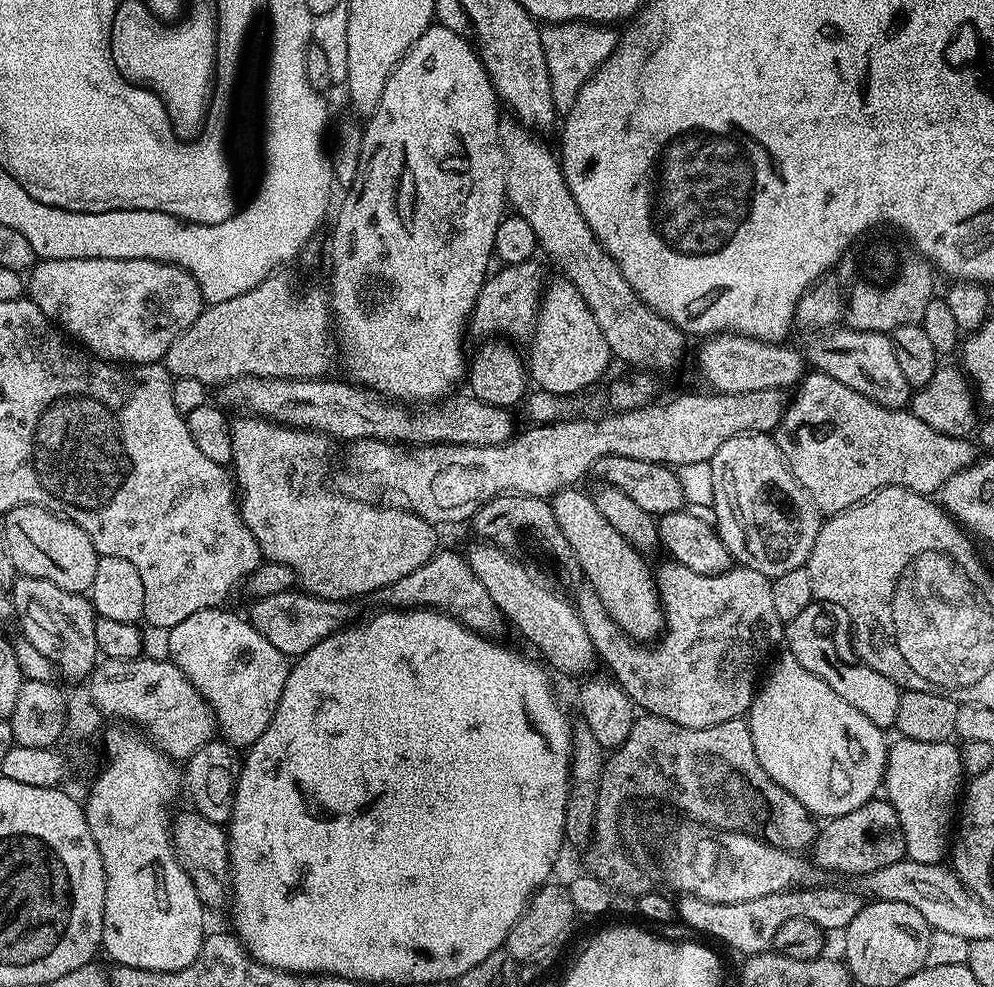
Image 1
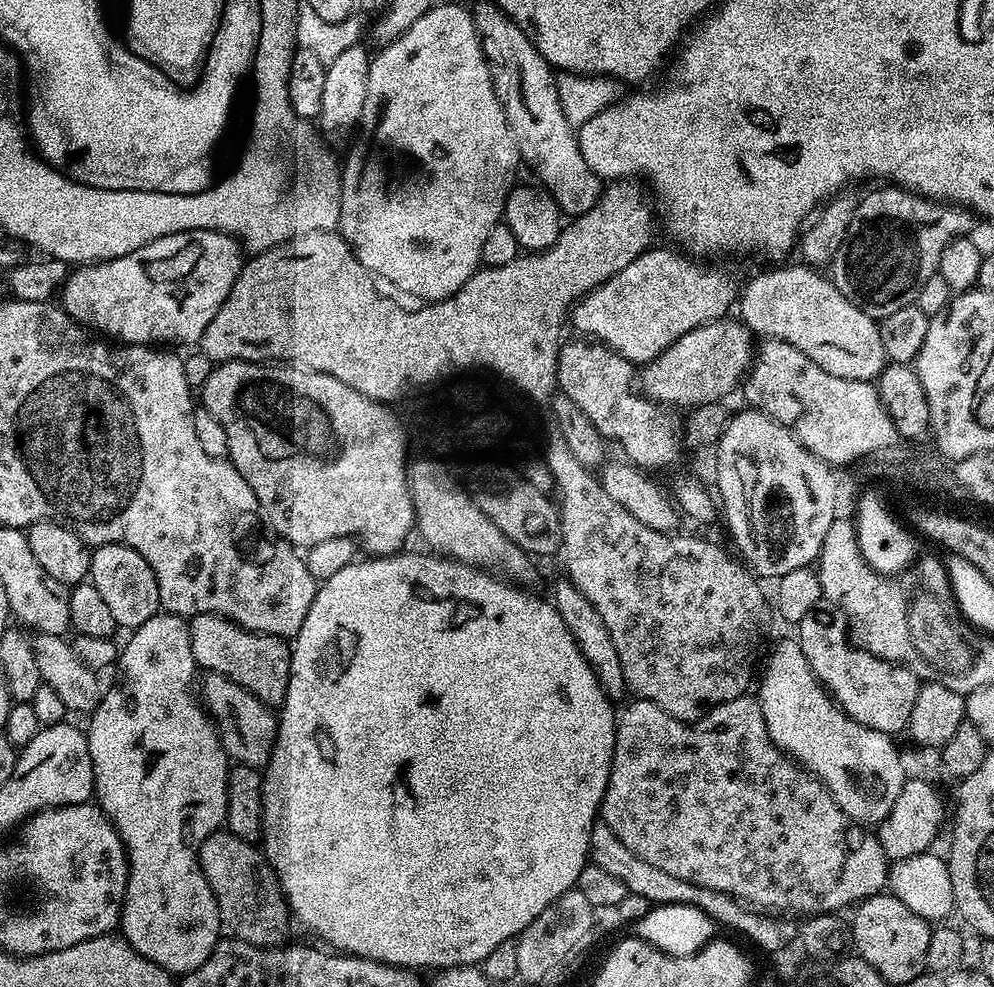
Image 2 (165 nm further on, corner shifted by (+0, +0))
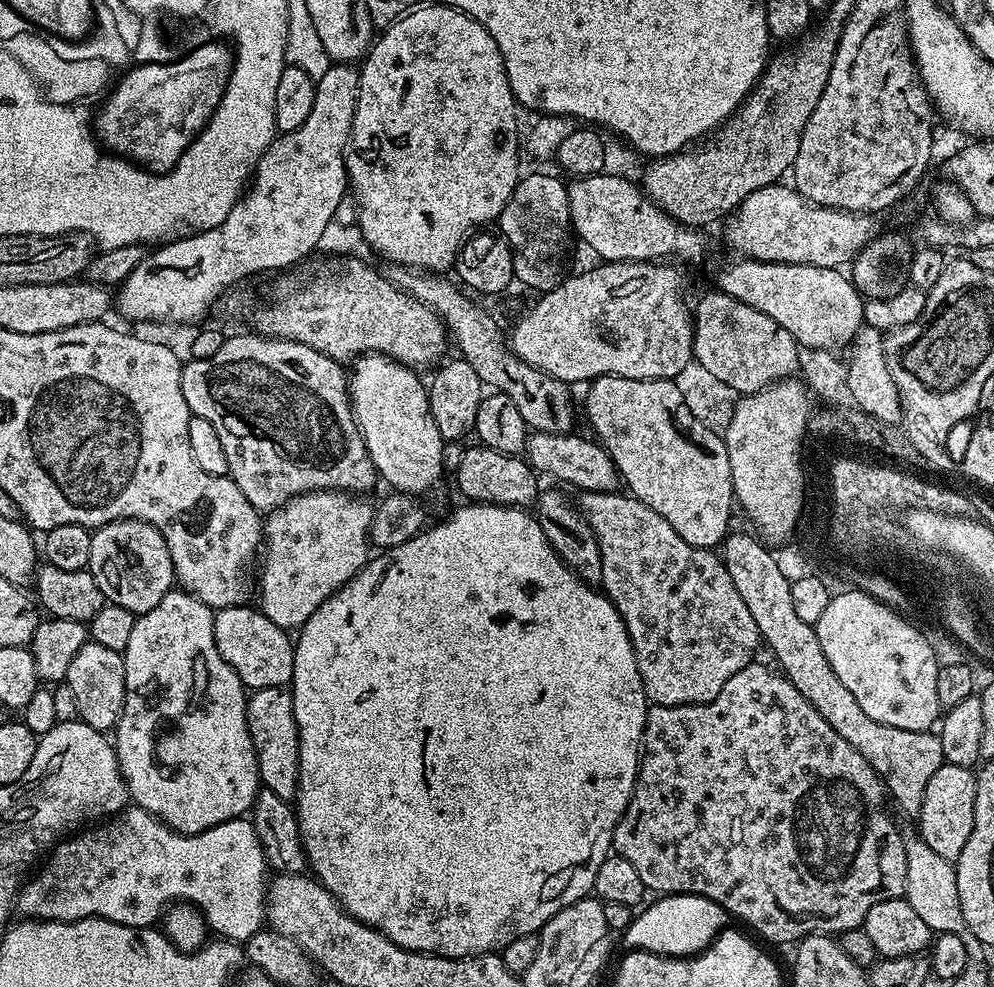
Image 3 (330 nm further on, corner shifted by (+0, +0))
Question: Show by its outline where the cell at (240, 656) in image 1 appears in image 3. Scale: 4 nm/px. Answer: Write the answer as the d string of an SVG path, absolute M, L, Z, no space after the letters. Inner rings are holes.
M239 604L221 608L212 617L218 654L238 674L245 689L283 688L291 685L294 674L294 640L285 629L274 626L259 607Z

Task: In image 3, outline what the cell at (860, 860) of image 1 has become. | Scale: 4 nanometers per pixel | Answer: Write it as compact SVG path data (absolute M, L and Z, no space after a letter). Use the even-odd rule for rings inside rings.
M944 763L934 770L922 798L922 810L918 817L920 837L942 858L955 862L966 846L966 838L974 828L974 794L976 793L976 772L966 766Z

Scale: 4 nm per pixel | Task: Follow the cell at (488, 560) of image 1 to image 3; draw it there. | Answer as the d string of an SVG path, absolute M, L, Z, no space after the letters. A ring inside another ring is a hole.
M365 354L355 361L354 367L356 369L350 372L348 381L348 399L352 402L352 416L370 454L370 462L374 462L377 477L383 483L385 480L390 486L388 488L397 493L419 497L420 492L430 491L439 482L440 476L445 475L442 460L445 440L438 434L438 426L434 426L434 414L430 414L425 381L420 381L413 369L389 356Z

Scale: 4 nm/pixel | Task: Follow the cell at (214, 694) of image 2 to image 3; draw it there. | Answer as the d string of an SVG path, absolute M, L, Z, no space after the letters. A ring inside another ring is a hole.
M287 687L255 689L248 696L248 729L258 758L261 785L274 790L278 798L289 802L295 801L300 765L298 758L300 727L294 720L291 691Z

